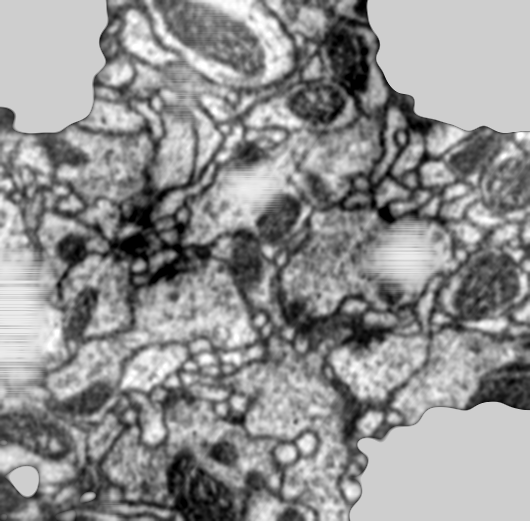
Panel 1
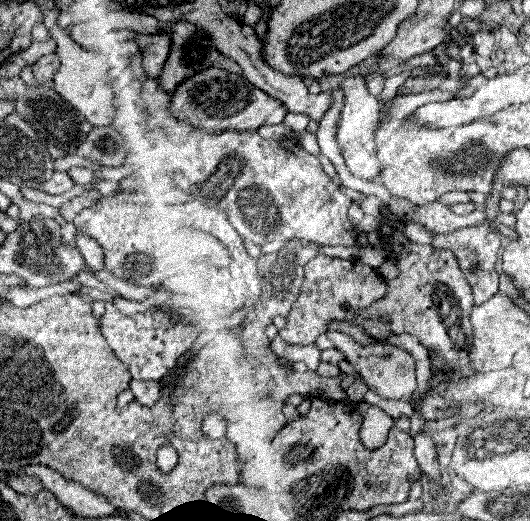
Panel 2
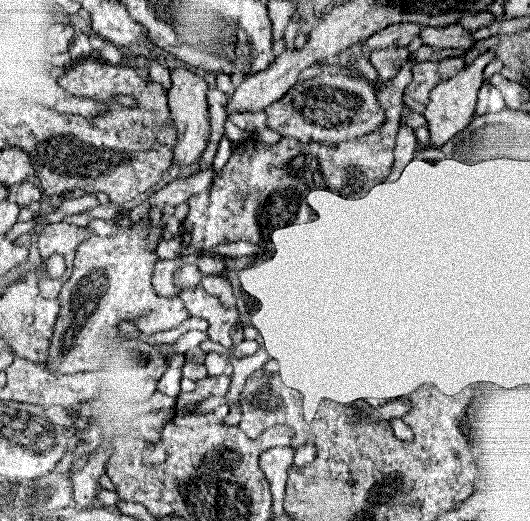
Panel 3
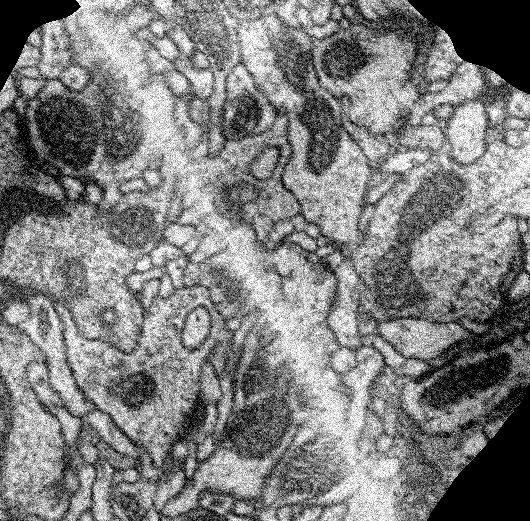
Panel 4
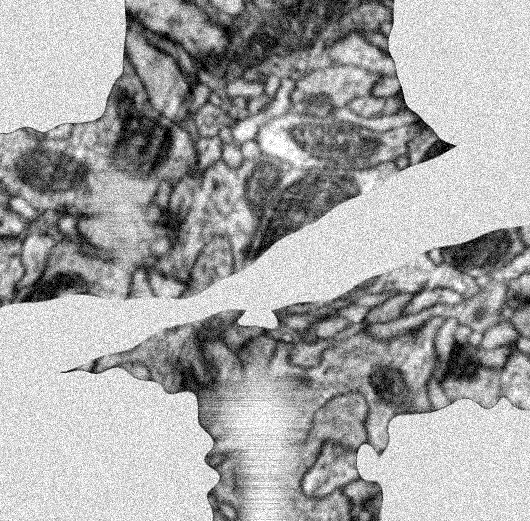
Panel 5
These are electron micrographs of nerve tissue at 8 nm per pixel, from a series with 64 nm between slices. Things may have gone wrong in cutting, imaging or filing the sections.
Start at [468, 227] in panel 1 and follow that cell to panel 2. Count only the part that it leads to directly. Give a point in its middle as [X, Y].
[71, 209]

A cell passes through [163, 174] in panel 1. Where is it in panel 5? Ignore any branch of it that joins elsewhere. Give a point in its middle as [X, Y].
[170, 94]

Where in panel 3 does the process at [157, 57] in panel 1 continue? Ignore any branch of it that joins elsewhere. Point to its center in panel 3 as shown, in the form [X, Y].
[110, 19]

